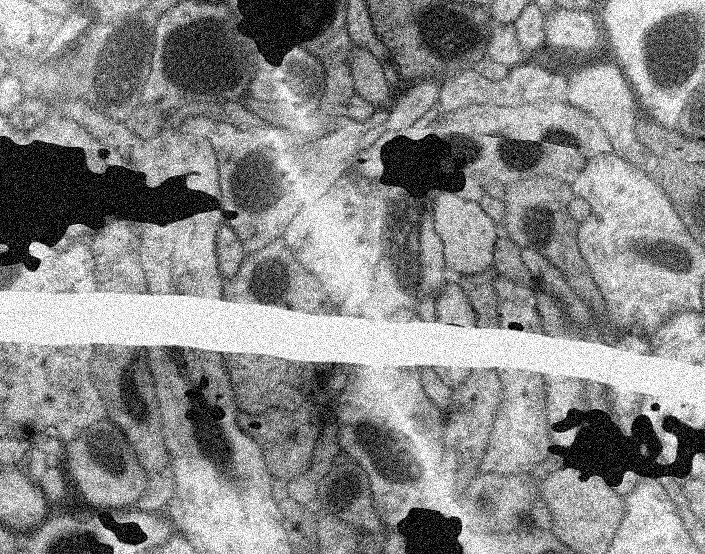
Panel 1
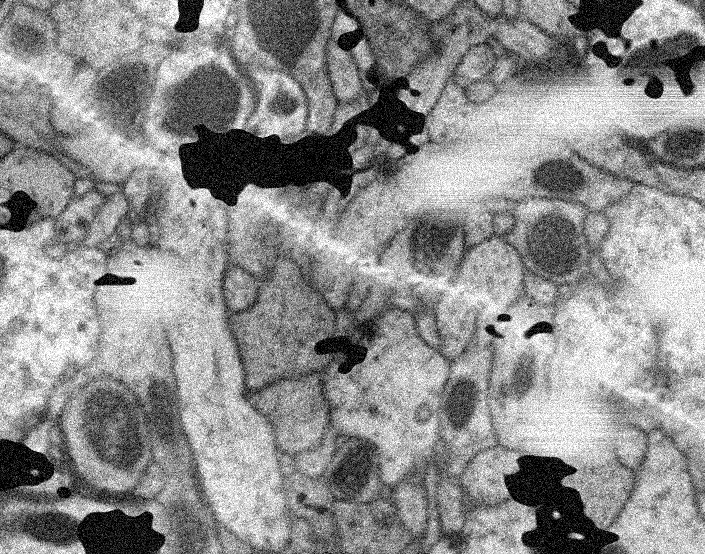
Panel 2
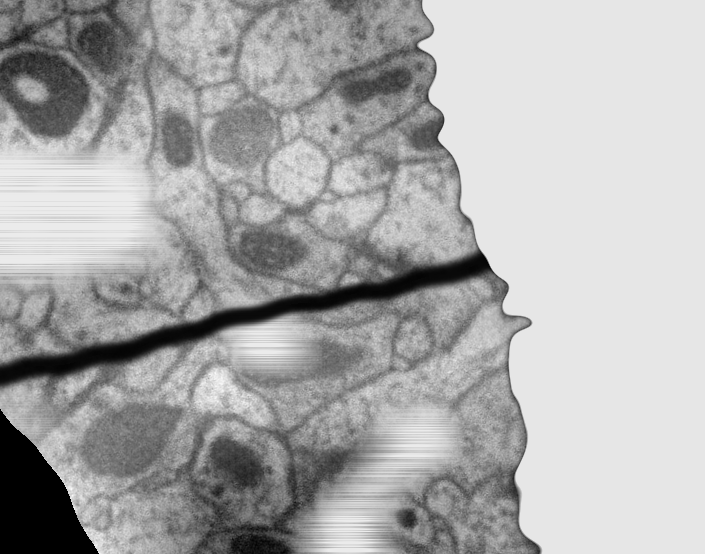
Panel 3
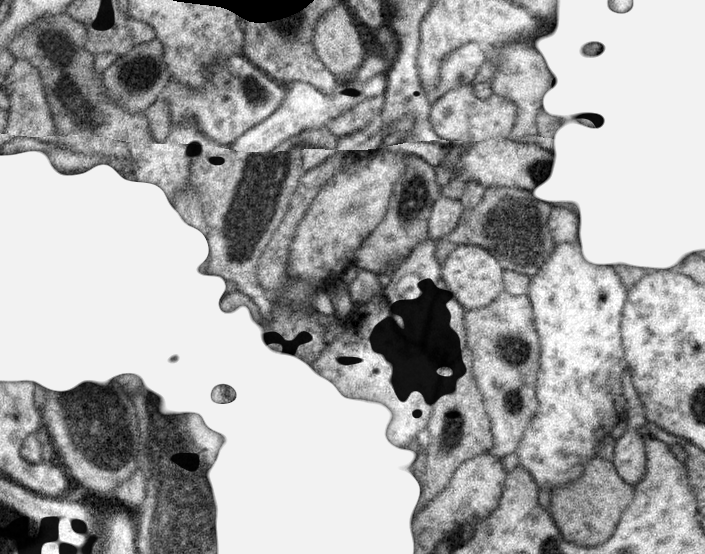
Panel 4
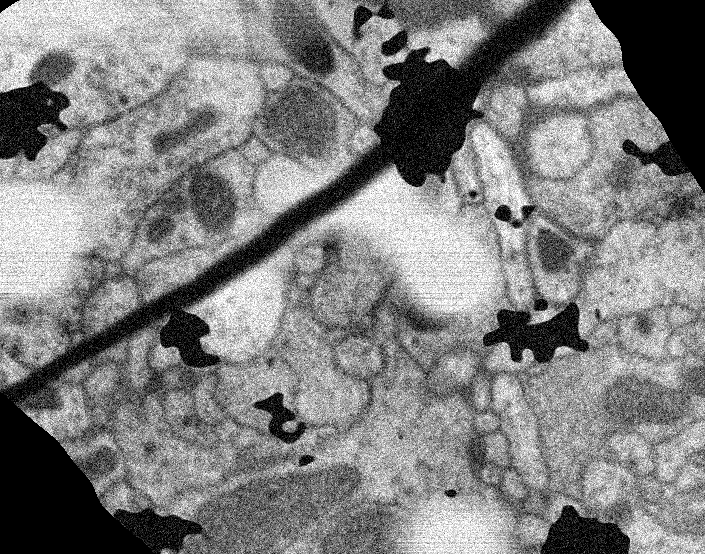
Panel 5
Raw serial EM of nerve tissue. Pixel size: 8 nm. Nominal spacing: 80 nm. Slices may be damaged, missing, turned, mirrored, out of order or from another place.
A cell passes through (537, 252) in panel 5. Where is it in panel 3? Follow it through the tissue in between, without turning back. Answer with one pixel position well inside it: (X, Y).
(248, 475)

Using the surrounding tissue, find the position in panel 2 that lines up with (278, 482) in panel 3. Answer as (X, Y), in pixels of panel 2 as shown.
(185, 132)

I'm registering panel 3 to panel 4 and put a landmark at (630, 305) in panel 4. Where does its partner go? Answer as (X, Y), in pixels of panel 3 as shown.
(263, 6)

